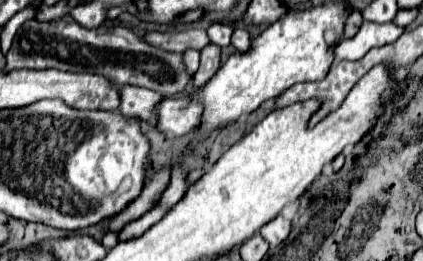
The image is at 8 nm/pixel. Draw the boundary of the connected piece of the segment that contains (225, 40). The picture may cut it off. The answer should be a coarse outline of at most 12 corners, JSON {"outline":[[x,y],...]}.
{"outline":[[212,24],[208,36],[216,46],[230,46],[234,28]]}

